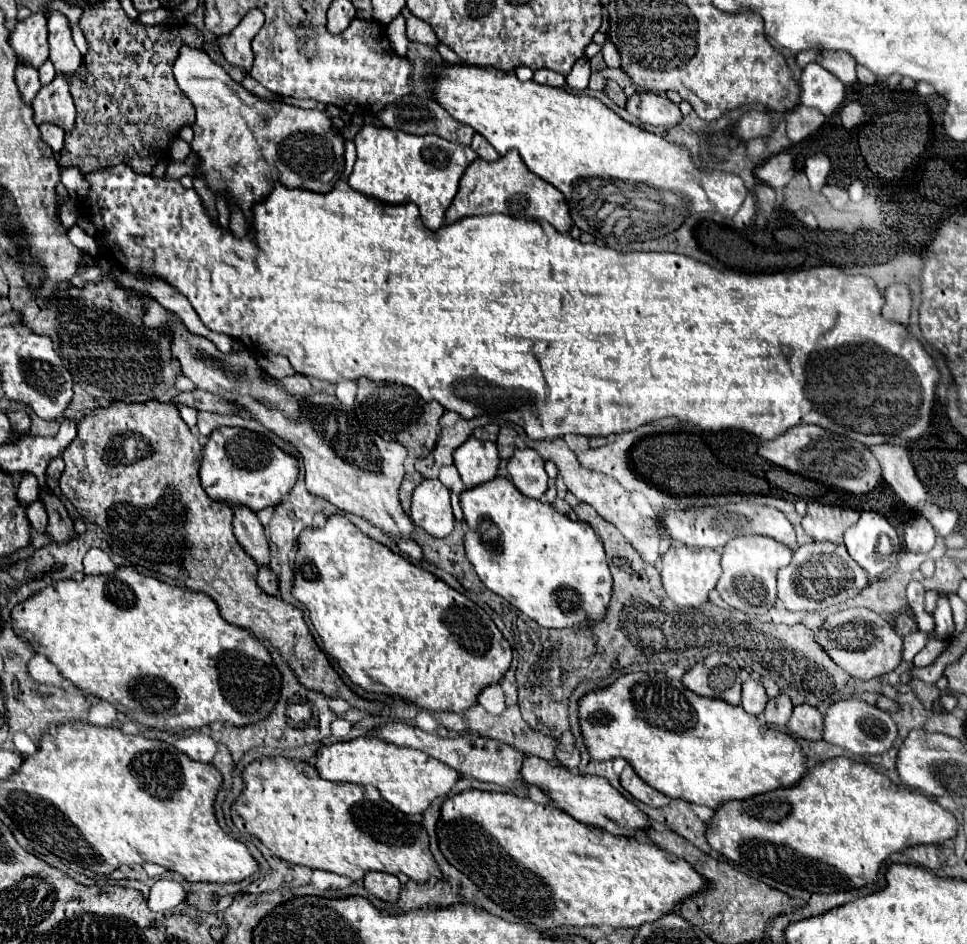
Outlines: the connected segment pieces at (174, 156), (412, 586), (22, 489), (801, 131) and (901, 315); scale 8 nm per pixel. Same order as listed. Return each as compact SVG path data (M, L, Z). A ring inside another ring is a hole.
M177 137L175 142L173 141L170 147L170 159L176 161L176 163L182 163L188 155L192 153L192 147L190 143L185 142L180 137Z
M334 515L328 517L324 527L306 527L300 537L298 537L298 551L296 551L296 559L294 559L294 581L292 581L292 595L310 611L310 619L312 625L316 627L318 635L322 637L324 649L340 663L340 667L344 669L344 673L352 679L352 683L360 685L362 689L370 691L370 693L382 693L382 695L398 695L408 699L410 703L428 709L428 711L466 711L468 707L476 705L476 697L478 693L490 685L490 683L498 683L502 679L502 675L508 671L510 661L512 661L512 649L508 645L508 641L502 637L502 633L498 631L498 627L494 625L494 621L490 619L490 615L480 609L476 603L472 603L468 597L464 597L462 593L454 591L452 587L448 587L444 581L440 581L438 577L434 577L432 573L418 569L416 565L408 563L404 557L392 553L388 547L372 541L370 537L366 537L360 529L356 529L344 515Z
M22 473L22 481L18 487L18 499L24 503L32 503L34 499L38 499L38 481L34 475Z
M798 105L796 109L786 113L786 129L788 129L788 137L798 143L804 137L808 137L810 133L814 133L822 123L826 121L826 117L822 113L818 113L816 109L808 109Z
M894 283L890 287L884 289L884 307L882 307L882 315L888 319L888 321L898 321L900 325L906 325L908 323L908 317L910 317L910 291L906 285L902 283Z

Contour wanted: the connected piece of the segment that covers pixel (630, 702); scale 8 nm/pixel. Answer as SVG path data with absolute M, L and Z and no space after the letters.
M644 671L620 675L612 685L594 689L578 701L578 721L592 761L622 757L650 787L668 797L686 799L712 809L722 801L748 799L780 787L790 787L806 773L806 757L790 735L760 725L758 719L746 715L742 707L734 707L720 699L700 697L686 689L682 681L666 675L650 677Z

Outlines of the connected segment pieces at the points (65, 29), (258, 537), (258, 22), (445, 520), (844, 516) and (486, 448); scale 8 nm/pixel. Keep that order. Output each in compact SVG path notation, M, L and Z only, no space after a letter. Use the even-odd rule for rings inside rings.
M48 13L48 31L50 31L50 61L60 73L74 73L82 65L82 55L72 41L72 31L68 19L58 13Z
M234 507L234 535L258 567L270 567L270 545L256 513L252 513L246 507Z
M252 9L232 33L228 33L226 37L218 37L220 51L228 63L236 67L246 67L250 71L254 61L252 39L254 35L258 35L258 29L262 29L262 25L264 25L264 15L258 9Z
M424 479L414 491L410 515L432 537L448 537L454 529L450 491L438 479Z
M811 500L807 503L806 517L800 525L814 541L830 541L840 545L844 531L852 527L858 517L860 511Z
M470 437L470 441L462 443L454 451L454 465L468 489L494 479L498 463L498 445L492 441L478 441Z

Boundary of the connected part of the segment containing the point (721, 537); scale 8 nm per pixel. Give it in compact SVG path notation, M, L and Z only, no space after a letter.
M748 501L730 503L730 505L722 505L722 507L668 511L664 525L672 539L676 539L684 545L692 545L692 547L710 547L714 551L722 551L722 547L736 535L766 535L766 537L772 537L778 543L786 545L792 551L798 547L794 527L782 511L778 511L776 507L754 505Z

